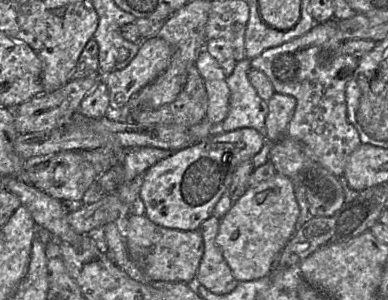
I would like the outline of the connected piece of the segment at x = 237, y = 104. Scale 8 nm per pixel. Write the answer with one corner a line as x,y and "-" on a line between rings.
251,60
237,62
232,74
226,78
230,90
229,111
220,124
220,133
242,128
253,128
266,136
265,118
267,102
261,99
249,81

